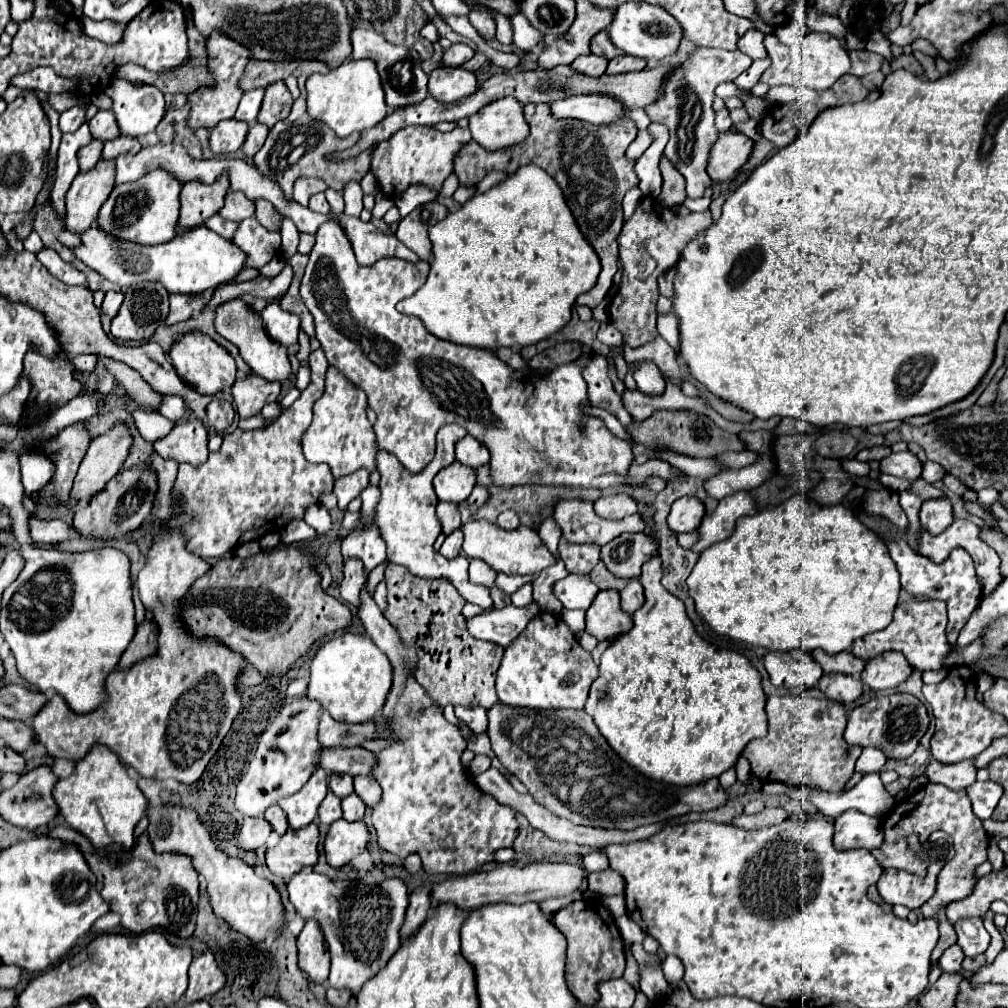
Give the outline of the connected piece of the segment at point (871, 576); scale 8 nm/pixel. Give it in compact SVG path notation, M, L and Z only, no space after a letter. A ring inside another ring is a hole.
M794 496L794 498L782 502L782 504L774 506L774 508L766 508L766 510L754 514L754 516L742 516L738 520L736 530L734 530L734 534L730 538L708 546L700 554L700 558L698 558L694 570L690 572L686 584L688 584L688 594L696 602L698 614L710 624L710 628L714 632L718 632L722 636L730 636L734 640L764 646L768 650L784 650L784 652L794 650L794 648L802 648L802 650L808 650L808 652L812 652L816 648L822 648L824 652L834 656L834 654L838 654L842 650L850 650L854 640L858 640L858 638L862 638L866 634L878 632L878 630L886 628L892 622L892 614L894 614L898 594L900 594L900 572L898 572L894 560L888 554L888 546L870 528L866 528L850 508L846 508L844 504L820 506L818 502L814 502L810 498Z

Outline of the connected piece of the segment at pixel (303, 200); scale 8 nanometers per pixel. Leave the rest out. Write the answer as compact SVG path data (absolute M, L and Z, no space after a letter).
M298 178L296 182L294 182L294 200L296 202L300 202L302 206L308 206L308 200L310 200L310 196L314 196L316 192L324 192L328 186L322 182L322 180L318 180L318 178Z

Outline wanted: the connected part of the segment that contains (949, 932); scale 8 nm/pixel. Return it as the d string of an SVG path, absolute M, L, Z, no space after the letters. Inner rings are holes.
M940 924L938 928L940 928L940 940L938 940L938 944L936 944L934 952L932 952L932 962L934 962L934 964L938 962L938 958L942 956L942 952L944 952L946 948L950 948L952 944L956 944L956 932L954 932L952 926Z

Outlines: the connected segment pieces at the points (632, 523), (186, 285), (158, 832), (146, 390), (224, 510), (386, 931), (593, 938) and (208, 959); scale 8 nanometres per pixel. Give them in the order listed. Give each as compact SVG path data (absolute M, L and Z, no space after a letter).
M562 500L554 508L554 520L562 528L562 534L572 544L584 544L590 540L596 546L604 546L622 532L640 532L644 530L644 520L640 514L632 514L620 522L600 518L590 502L582 500Z
M96 224L90 226L80 238L82 246L74 248L74 254L110 282L122 288L138 282L160 282L170 294L200 294L208 288L216 288L218 284L232 282L244 270L248 258L242 248L224 240L206 226L192 228L186 234L158 246L136 246L132 242L108 238L108 234L96 230Z
M150 806L148 816L150 816L150 824L146 834L152 838L154 850L182 852L192 856L196 872L204 882L208 882L206 890L210 894L210 904L216 916L226 920L232 926L232 930L242 932L252 942L260 944L266 940L268 932L278 934L286 926L286 910L282 906L280 892L276 890L276 886L270 880L256 876L252 866L248 866L244 860L230 858L222 850L218 850L204 824L200 824L198 814L194 810L186 810L182 806L178 808Z
M96 356L98 362L102 362L106 366L106 370L116 378L116 382L126 390L128 398L138 406L138 408L144 408L144 410L154 410L158 412L160 410L160 404L164 400L164 394L156 392L150 388L150 384L134 370L134 368L128 368L126 364L122 362L116 362L112 358L106 358L106 356Z
M322 348L310 352L308 360L312 368L310 384L302 392L300 400L296 400L280 418L276 418L266 428L256 428L256 430L246 430L246 432L236 428L232 434L226 434L222 448L218 452L212 452L202 466L180 464L178 476L172 488L172 494L176 494L174 500L180 500L180 504L172 506L172 512L178 512L178 514L172 514L162 526L168 526L168 530L176 526L180 534L186 538L186 548L192 554L206 558L206 560L222 558L224 554L228 554L240 544L260 540L272 528L282 530L288 522L302 520L304 510L308 506L318 504L322 494L332 492L334 474L330 466L312 464L304 458L304 452L302 452L302 436L312 424L312 404L316 402L316 398L320 398L320 394L324 394L324 374L328 368L328 360Z
M378 868L374 882L362 878L332 880L316 872L300 872L288 882L290 902L308 920L314 918L324 934L330 952L330 986L358 994L360 988L378 974L400 948L400 928L408 908L408 886L400 876Z
M578 900L570 906L558 910L558 914L552 916L552 922L558 926L558 930L568 940L568 982L572 988L572 994L584 1002L594 1004L598 992L596 984L600 980L620 978L626 966L624 956L624 940L620 936L620 930L608 912L608 908L600 900Z
M206 950L204 954L200 954L192 960L188 978L190 978L190 984L186 990L186 1002L204 1000L204 998L216 994L228 982L226 972L218 964L212 950Z

